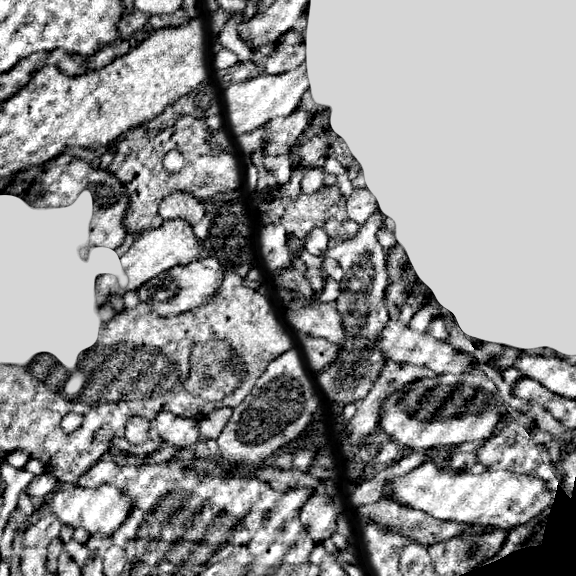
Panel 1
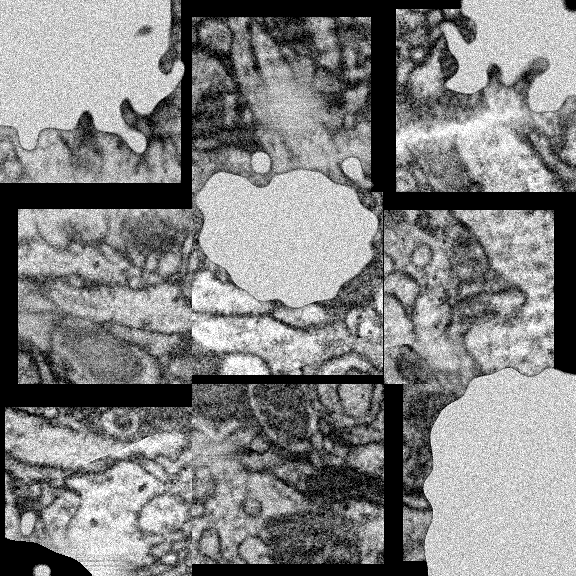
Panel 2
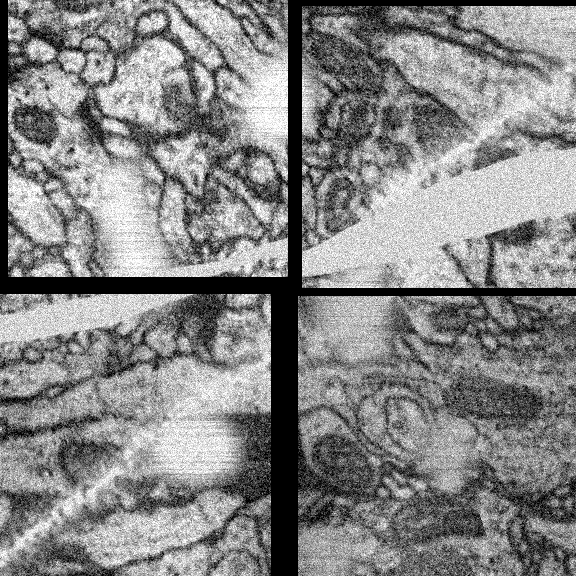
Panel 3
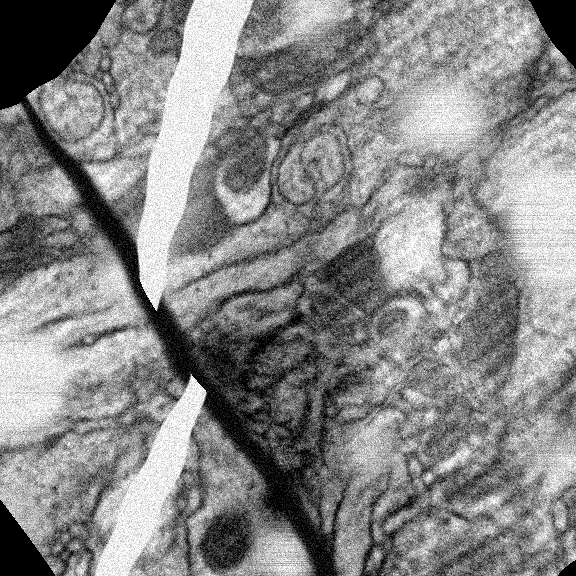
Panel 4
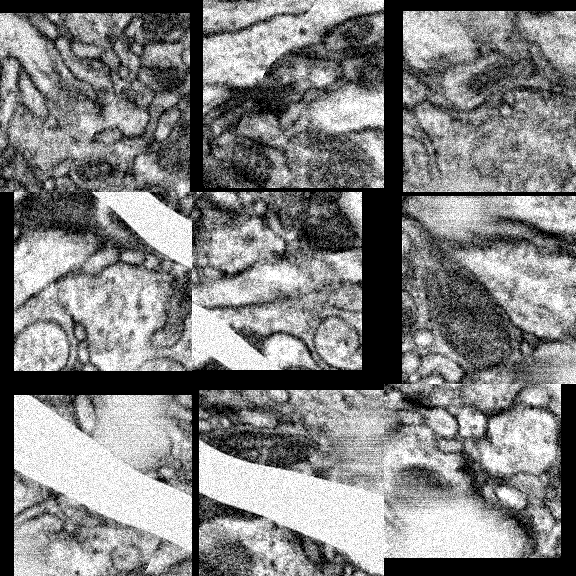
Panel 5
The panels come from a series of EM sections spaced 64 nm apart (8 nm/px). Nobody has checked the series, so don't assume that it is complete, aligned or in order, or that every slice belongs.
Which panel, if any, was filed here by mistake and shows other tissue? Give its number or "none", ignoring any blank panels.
none

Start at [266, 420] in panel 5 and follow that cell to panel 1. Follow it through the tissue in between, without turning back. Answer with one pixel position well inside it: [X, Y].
[182, 433]

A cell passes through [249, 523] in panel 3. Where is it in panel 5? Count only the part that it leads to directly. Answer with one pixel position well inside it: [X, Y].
[352, 176]

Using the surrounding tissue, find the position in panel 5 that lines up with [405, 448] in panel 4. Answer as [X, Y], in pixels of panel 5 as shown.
[134, 86]

